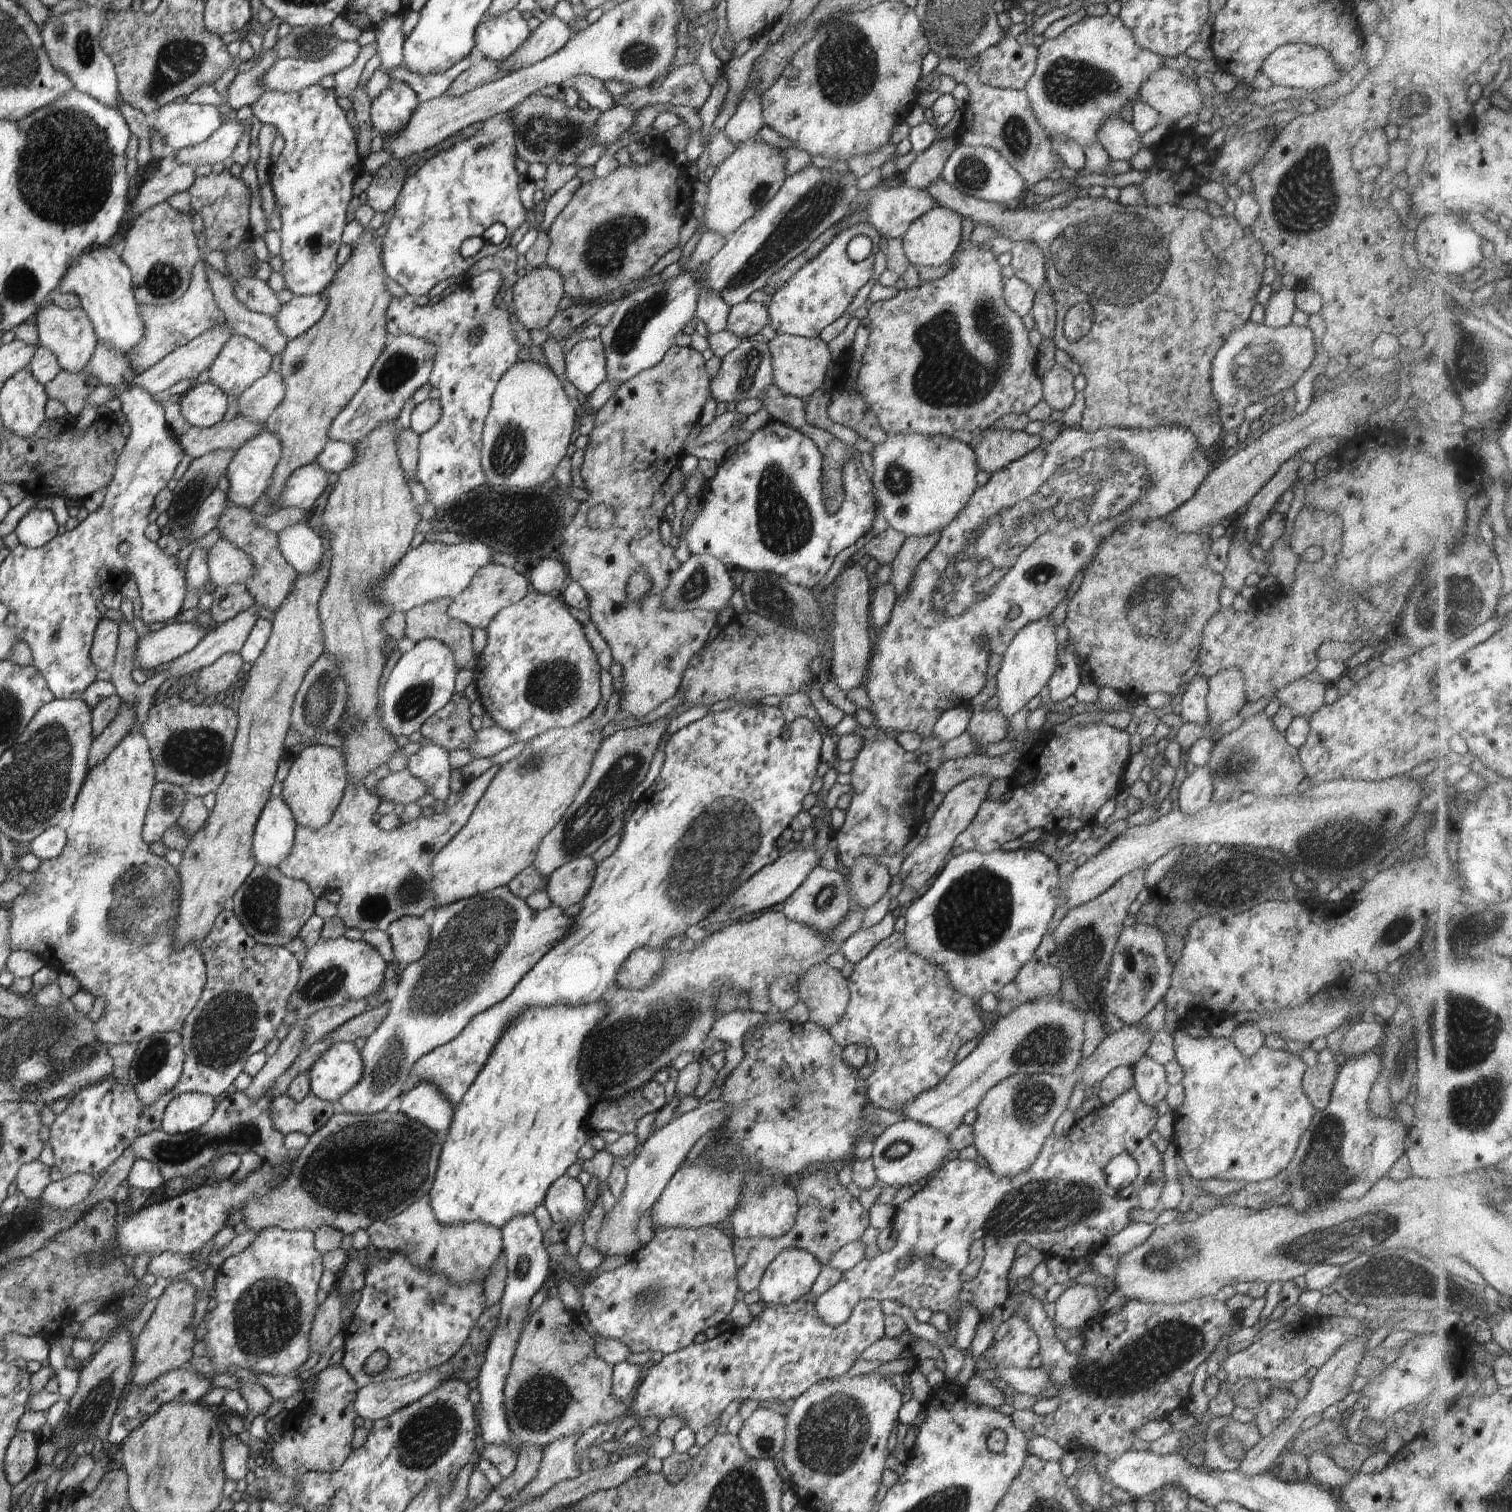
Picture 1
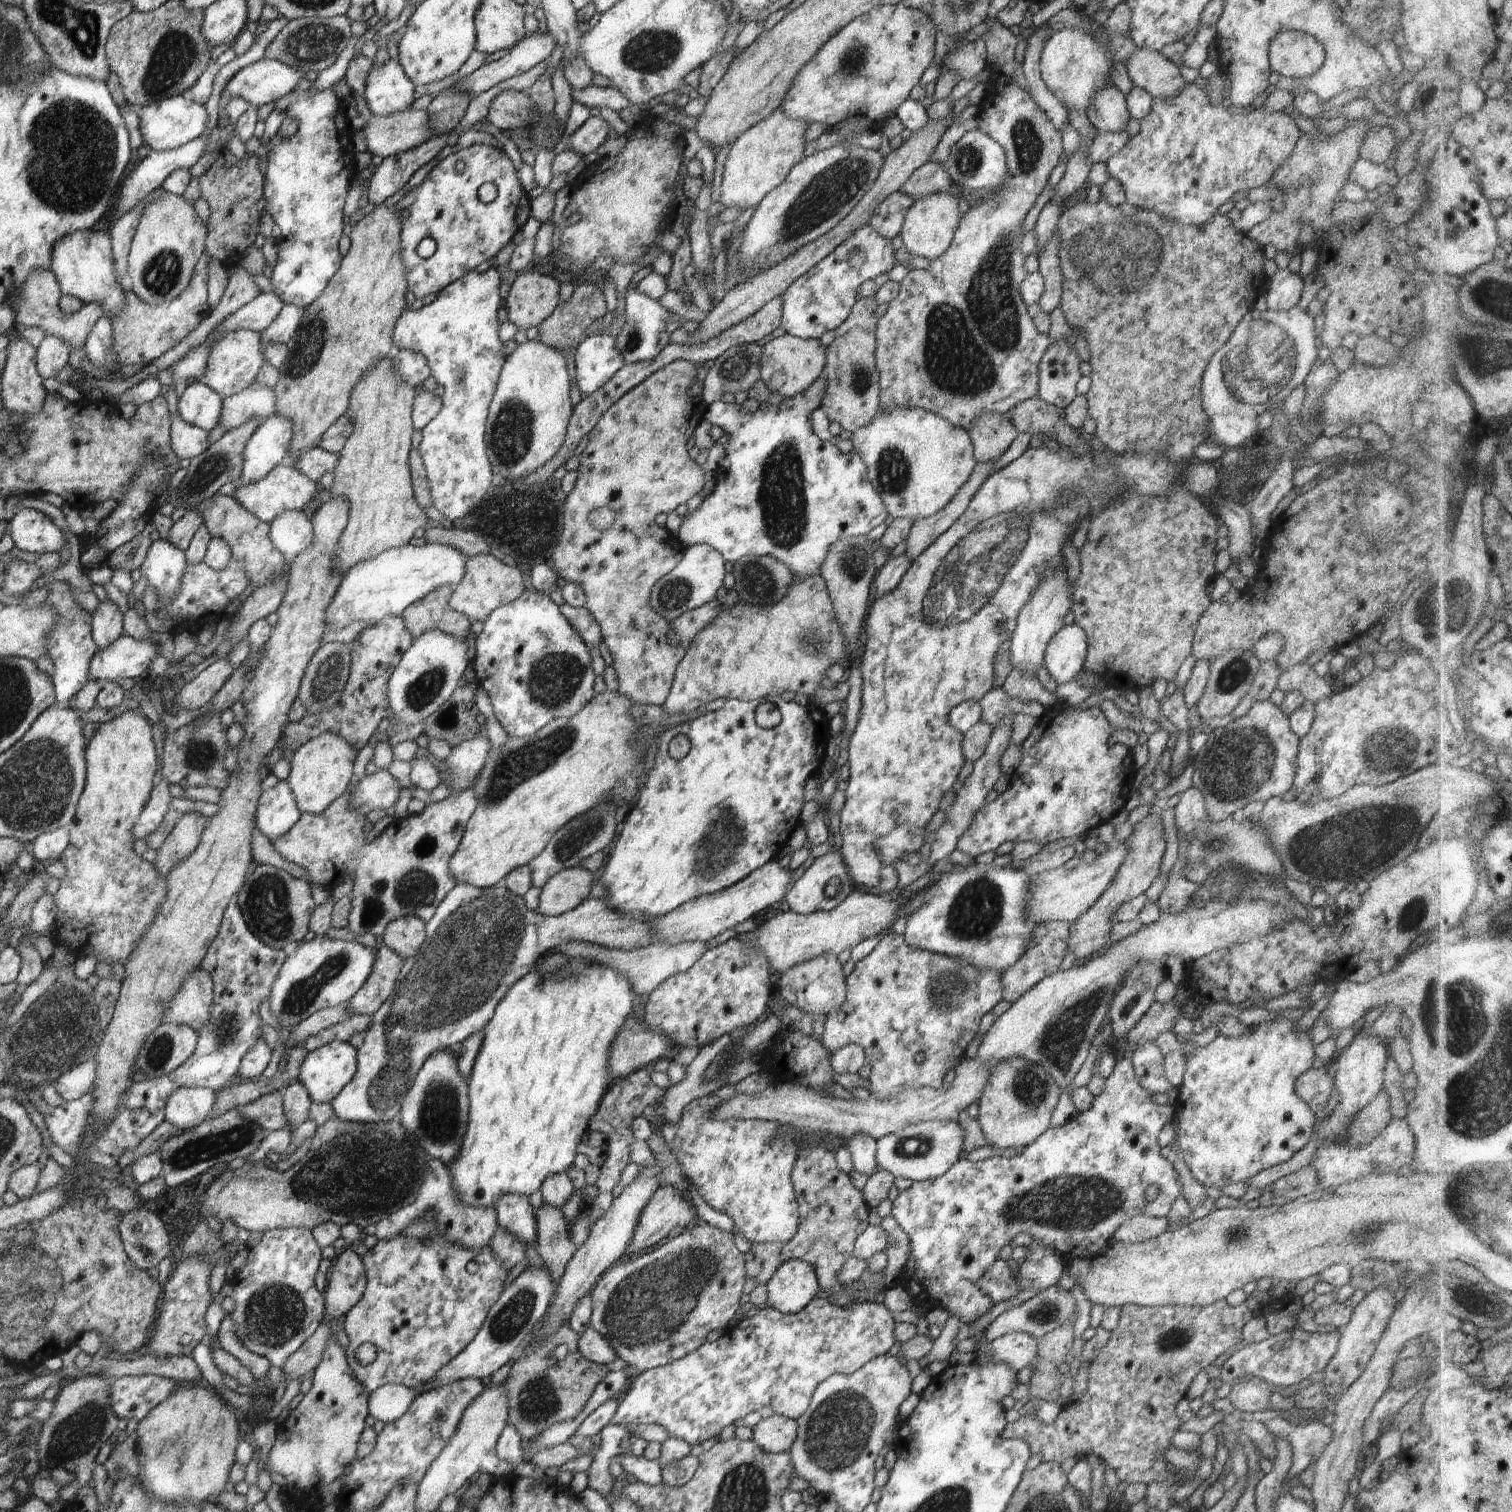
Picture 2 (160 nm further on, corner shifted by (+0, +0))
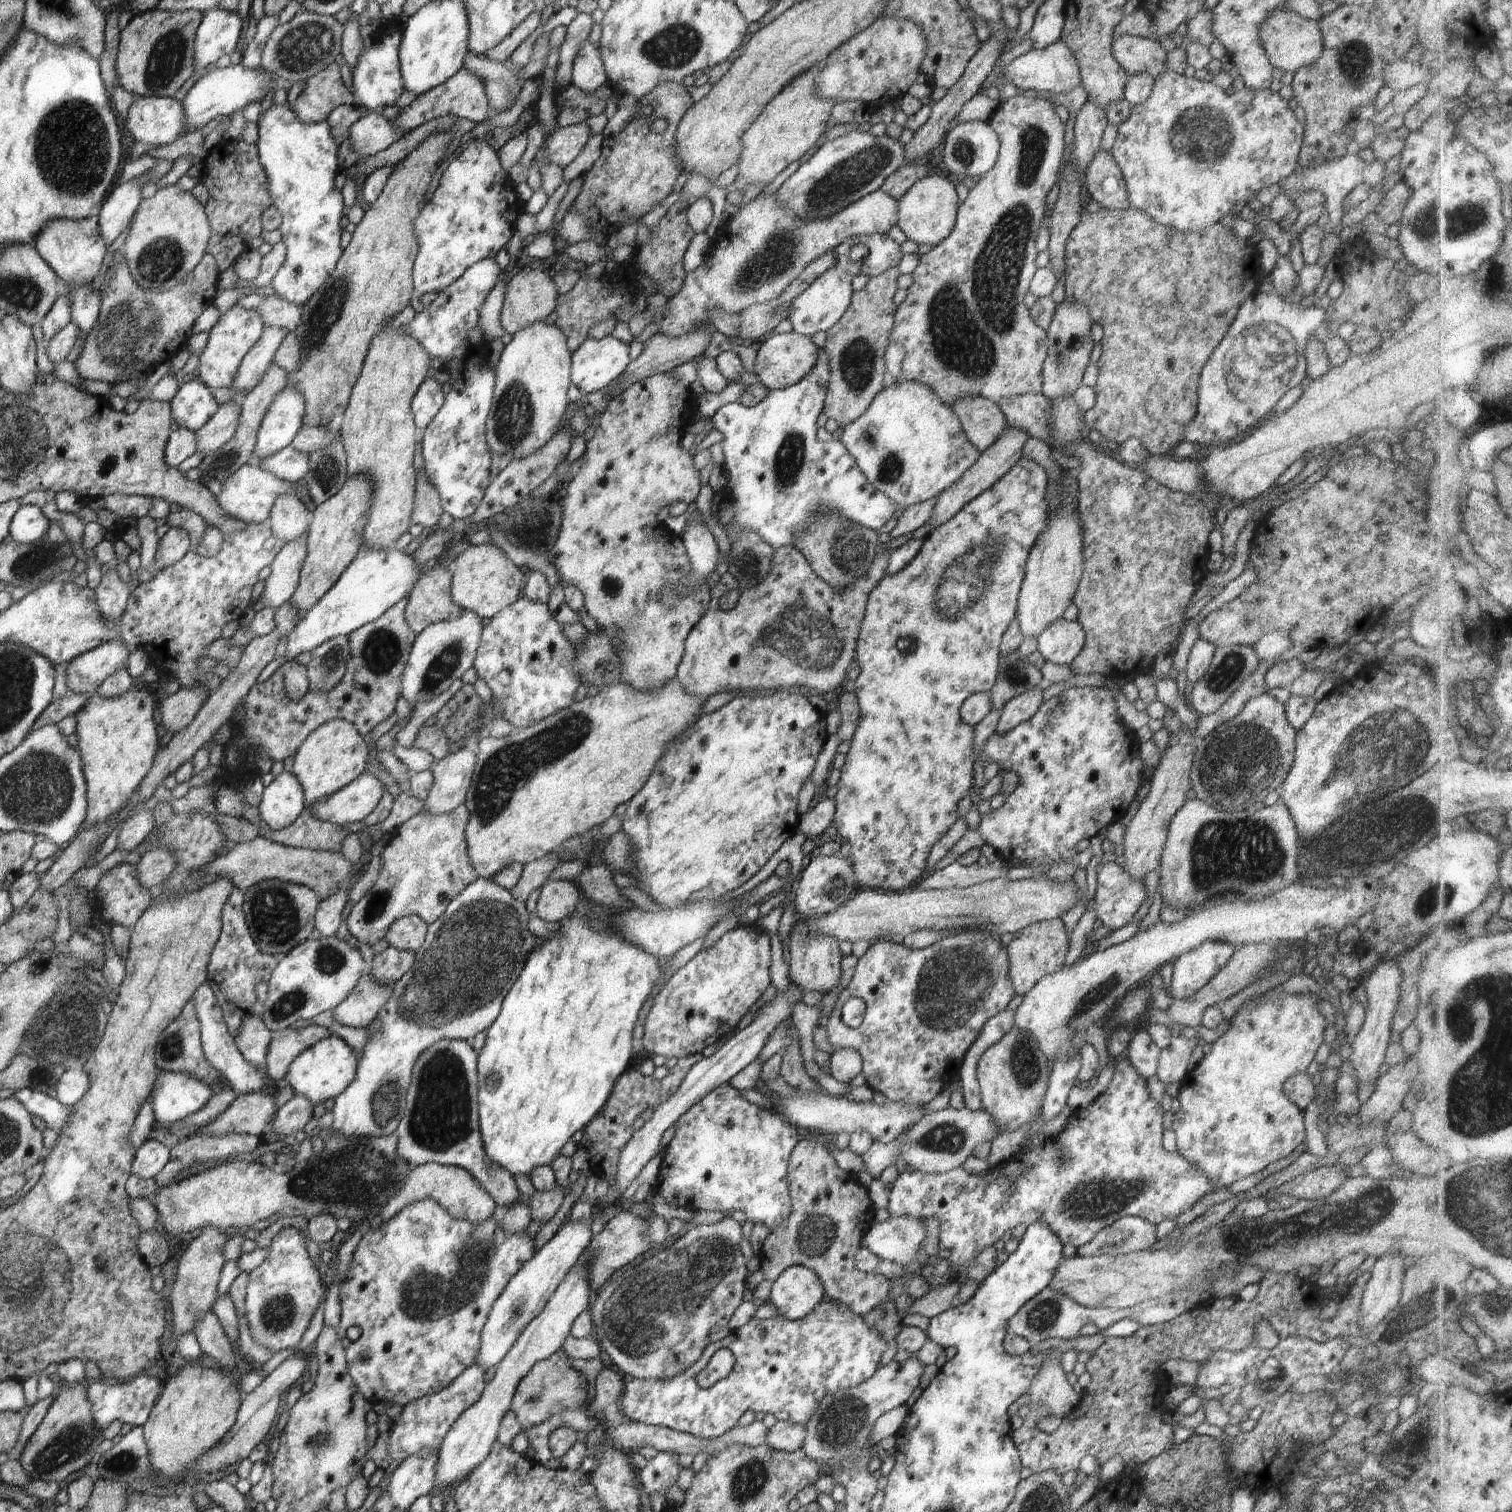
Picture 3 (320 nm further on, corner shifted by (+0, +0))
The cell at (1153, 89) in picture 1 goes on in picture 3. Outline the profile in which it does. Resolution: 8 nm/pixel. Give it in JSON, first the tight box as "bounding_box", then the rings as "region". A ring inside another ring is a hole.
{"bounding_box":[1111,34,1168,80],"region":[[[1128,34],[1116,36],[1111,42],[1111,53],[1129,76],[1148,73],[1155,80],[1168,70],[1167,52],[1154,38]]]}

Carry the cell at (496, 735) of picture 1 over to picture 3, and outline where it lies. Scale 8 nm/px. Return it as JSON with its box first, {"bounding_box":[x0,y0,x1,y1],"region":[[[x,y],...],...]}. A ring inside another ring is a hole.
{"bounding_box":[421,746,478,815],"region":[[[464,746],[435,761],[430,768],[433,783],[421,812],[441,815],[464,803],[478,759],[475,749]]]}

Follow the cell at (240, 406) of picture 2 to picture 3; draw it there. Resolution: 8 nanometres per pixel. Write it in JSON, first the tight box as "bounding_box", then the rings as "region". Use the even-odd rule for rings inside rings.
{"bounding_box":[196,401,241,457],"region":[[[228,401],[219,405],[214,416],[197,430],[196,440],[198,454],[207,457],[211,452],[218,450],[234,436],[241,407],[239,401]]]}

